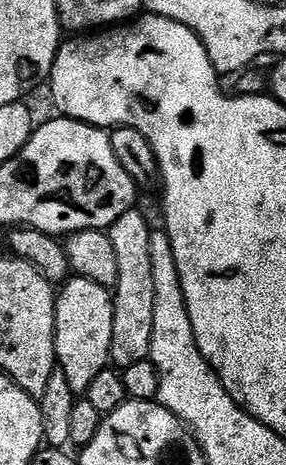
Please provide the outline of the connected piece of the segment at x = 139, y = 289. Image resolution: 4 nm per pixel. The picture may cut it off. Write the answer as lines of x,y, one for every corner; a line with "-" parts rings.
127,210
106,231
118,260
118,280
112,294
114,336
110,340
110,362
121,371
130,368
130,364
149,361
154,336
154,263
150,260
153,227
138,211

